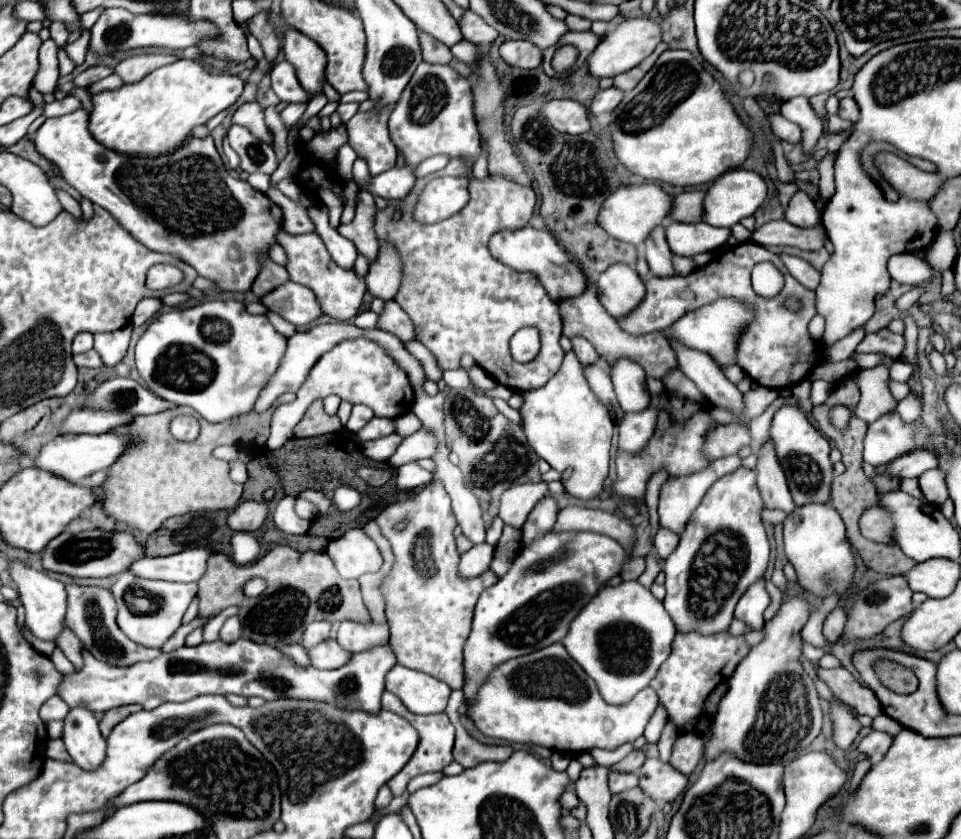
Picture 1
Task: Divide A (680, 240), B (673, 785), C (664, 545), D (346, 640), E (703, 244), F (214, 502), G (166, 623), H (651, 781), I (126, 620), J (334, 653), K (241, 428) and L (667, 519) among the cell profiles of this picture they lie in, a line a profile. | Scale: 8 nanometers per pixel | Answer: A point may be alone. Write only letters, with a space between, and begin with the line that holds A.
A E
B H
C
D
F K
G I
J
L

